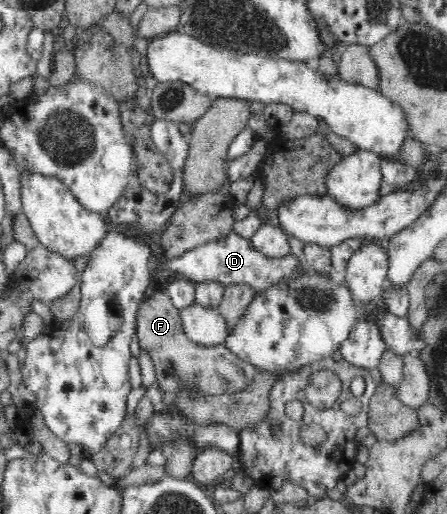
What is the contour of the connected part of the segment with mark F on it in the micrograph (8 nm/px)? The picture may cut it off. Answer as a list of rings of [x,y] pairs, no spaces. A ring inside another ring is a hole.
[[[163,291],[151,293],[138,308],[136,335],[139,350],[145,351],[154,363],[156,382],[164,394],[179,394],[183,387],[210,396],[239,393],[254,381],[256,370],[234,355],[225,344],[205,348],[187,337],[180,311]]]

